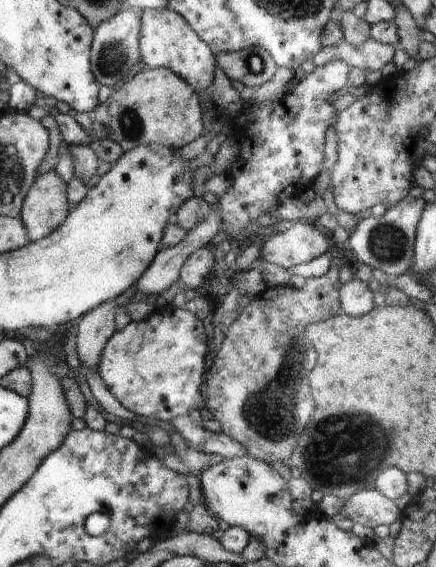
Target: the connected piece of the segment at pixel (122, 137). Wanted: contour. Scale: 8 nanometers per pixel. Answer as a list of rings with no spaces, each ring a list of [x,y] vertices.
[[[146,67],[113,92],[95,112],[94,134],[97,138],[116,140],[126,151],[152,144],[169,148],[187,146],[201,138],[204,130],[200,93],[192,83],[167,67]]]

